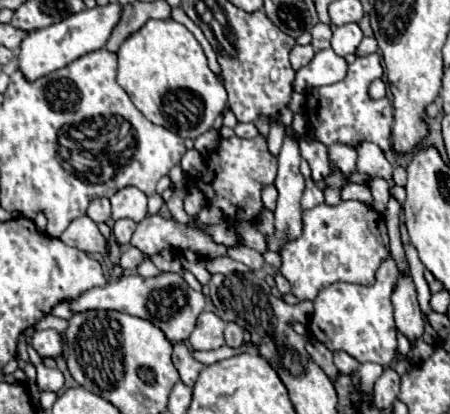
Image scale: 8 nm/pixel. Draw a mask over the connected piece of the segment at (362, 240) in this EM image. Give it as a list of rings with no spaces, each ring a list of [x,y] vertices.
[[[340,202],[336,206],[320,204],[312,210],[304,210],[302,222],[304,222],[302,236],[296,240],[288,240],[280,250],[280,256],[282,256],[280,272],[290,283],[291,293],[298,300],[314,300],[318,296],[318,292],[322,288],[330,286],[332,282],[370,284],[370,282],[374,282],[374,272],[380,266],[382,258],[390,256],[384,216],[362,202]]]

